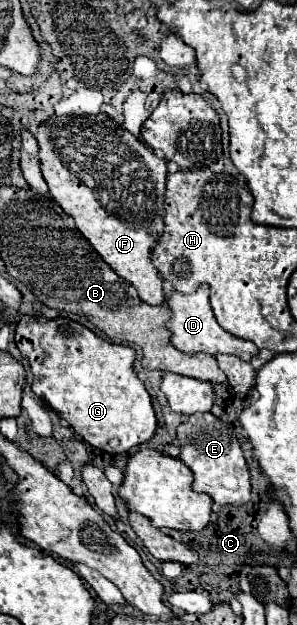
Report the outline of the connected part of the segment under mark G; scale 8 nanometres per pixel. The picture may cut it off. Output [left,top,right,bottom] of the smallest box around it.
[16,316,156,454]

